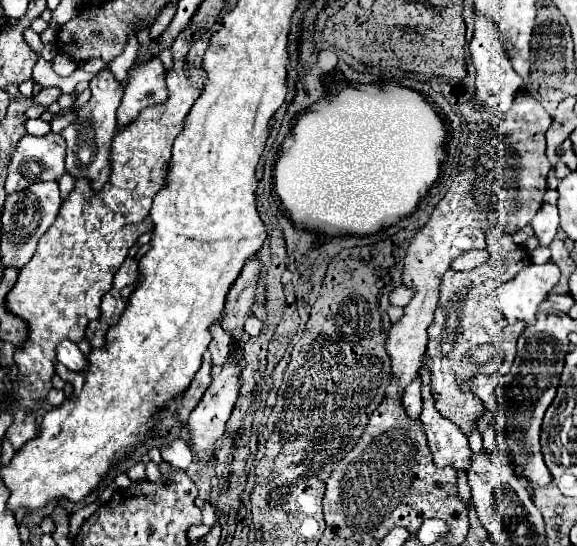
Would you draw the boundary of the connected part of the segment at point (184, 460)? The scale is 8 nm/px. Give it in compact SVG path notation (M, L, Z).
M180 438L164 444L160 450L162 450L164 462L168 462L172 468L184 470L192 462L192 452L190 452L188 444L184 440L180 440Z

